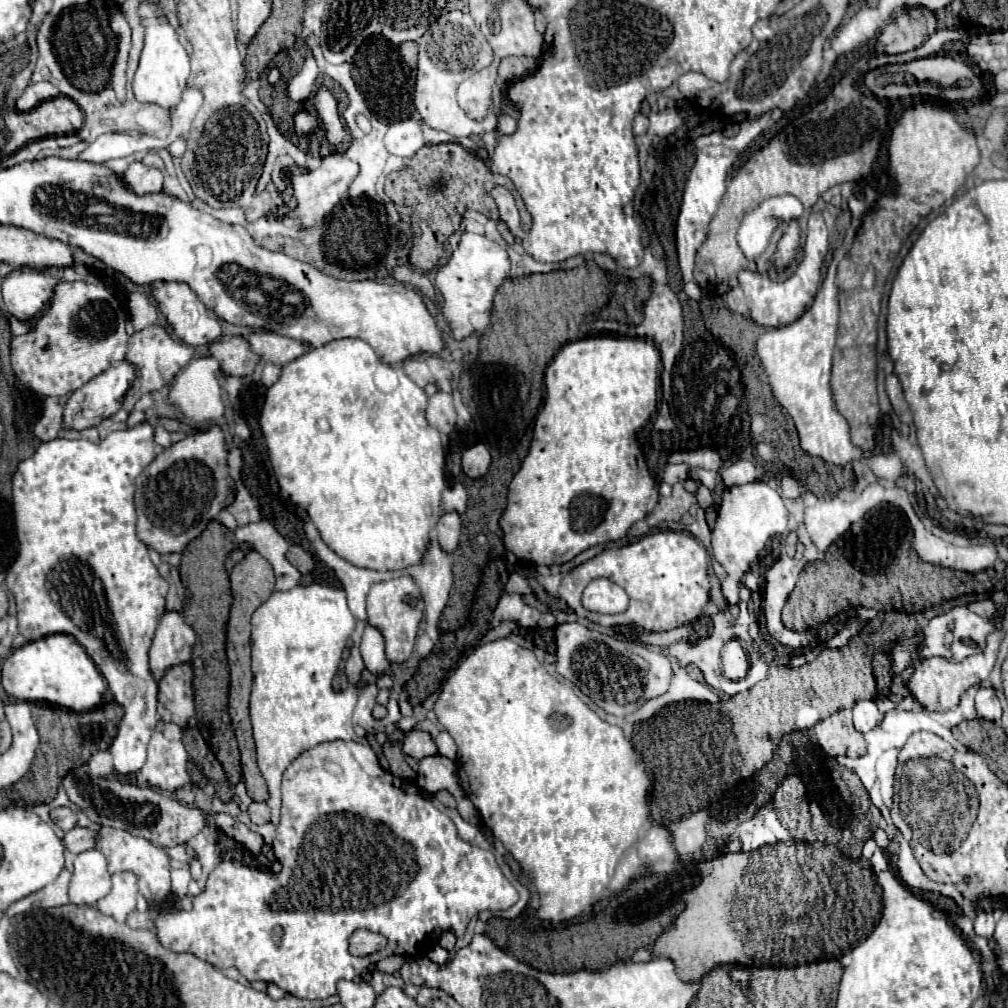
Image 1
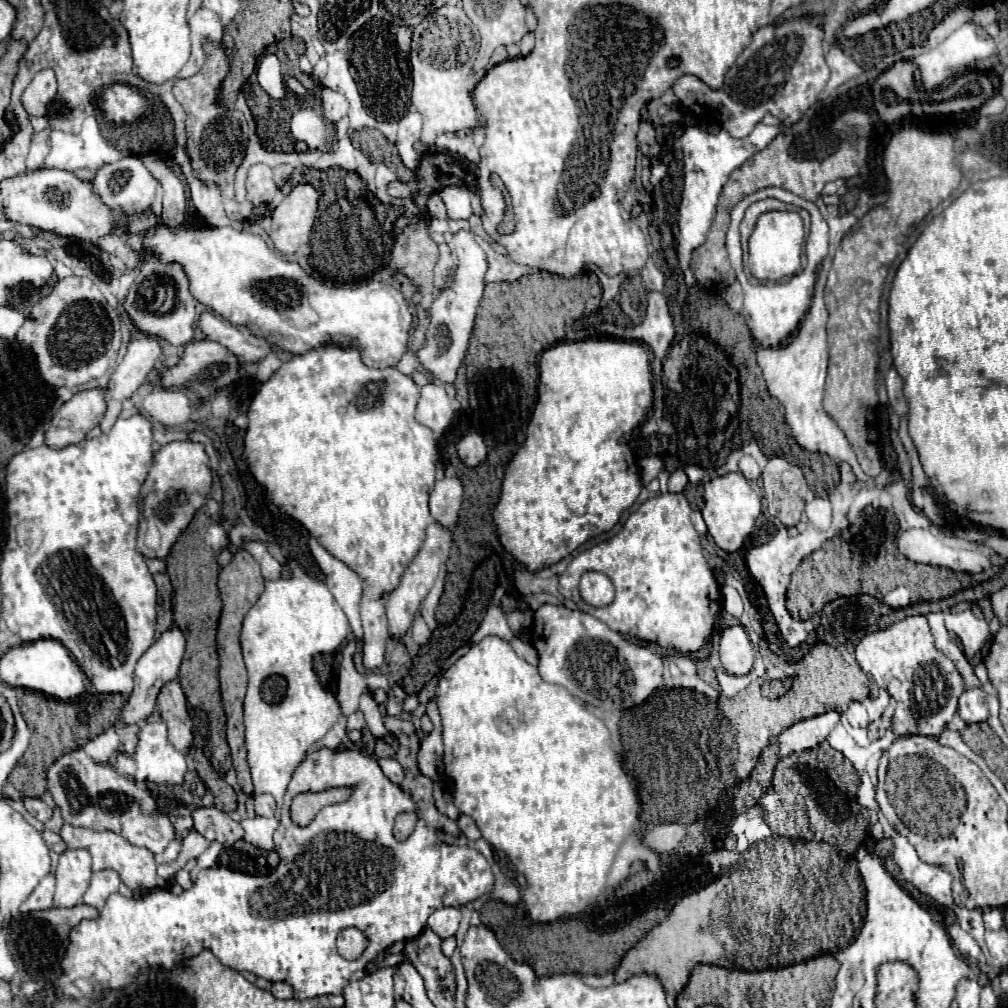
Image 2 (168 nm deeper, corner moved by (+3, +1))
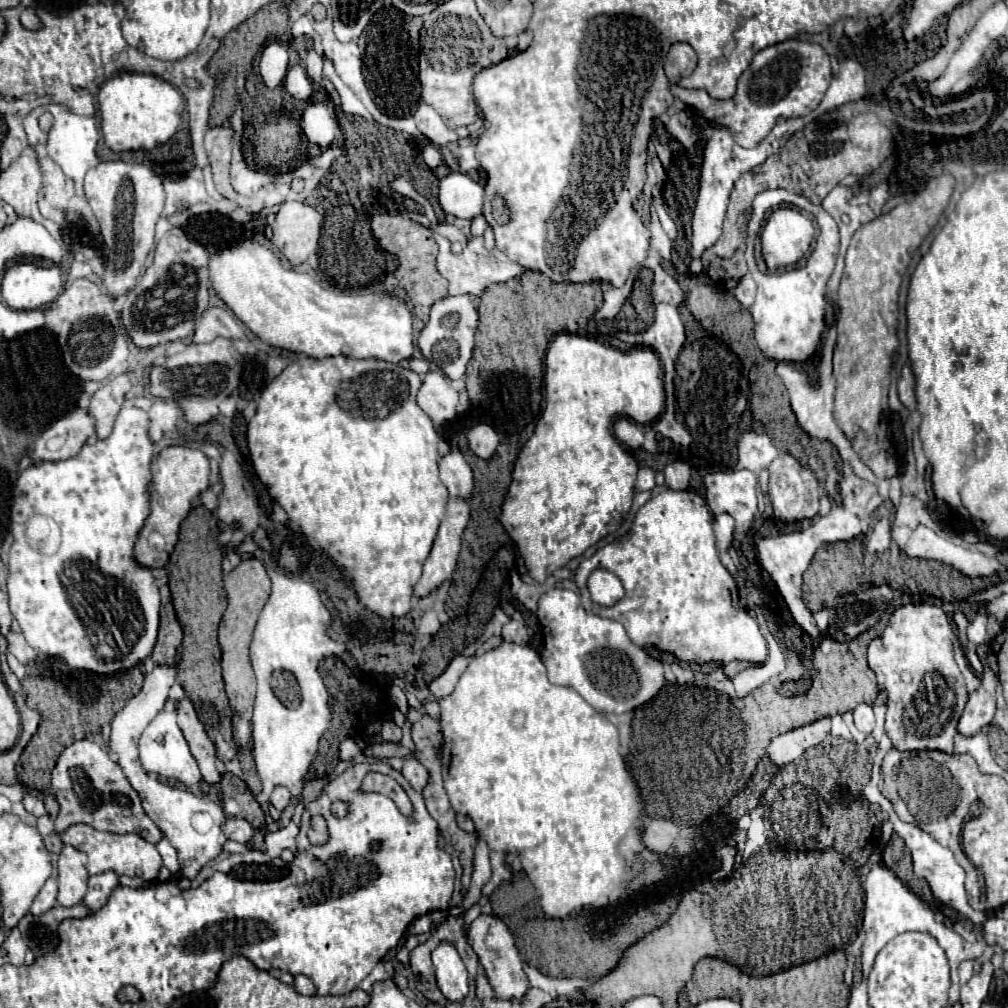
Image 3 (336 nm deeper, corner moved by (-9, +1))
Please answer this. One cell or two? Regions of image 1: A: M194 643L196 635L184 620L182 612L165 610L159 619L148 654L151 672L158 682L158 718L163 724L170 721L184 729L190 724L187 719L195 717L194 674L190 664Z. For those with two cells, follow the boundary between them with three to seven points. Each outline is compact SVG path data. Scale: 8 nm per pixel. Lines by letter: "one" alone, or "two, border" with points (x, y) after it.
A: two, border (189, 662), (180, 662), (169, 666), (158, 682)

